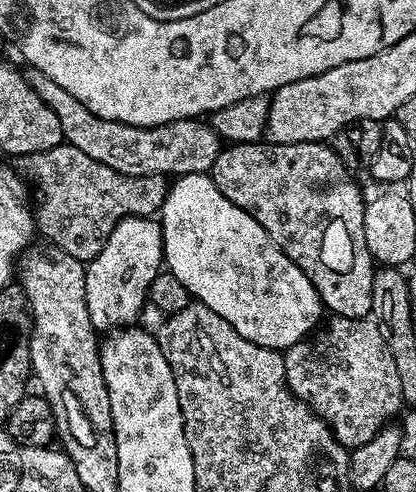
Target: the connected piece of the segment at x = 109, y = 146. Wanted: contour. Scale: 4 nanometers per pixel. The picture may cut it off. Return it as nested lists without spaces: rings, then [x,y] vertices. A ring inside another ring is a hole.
[[[29,68],[26,76],[30,87],[38,91],[38,99],[58,115],[62,123],[64,140],[69,145],[78,147],[78,151],[90,155],[90,159],[98,159],[98,163],[106,163],[106,167],[114,167],[114,171],[122,171],[122,175],[183,175],[186,173],[208,173],[214,159],[218,159],[222,142],[212,129],[211,124],[200,119],[171,121],[165,125],[127,125],[110,119],[102,119],[91,113],[84,104],[70,91],[58,87],[50,75]]]

